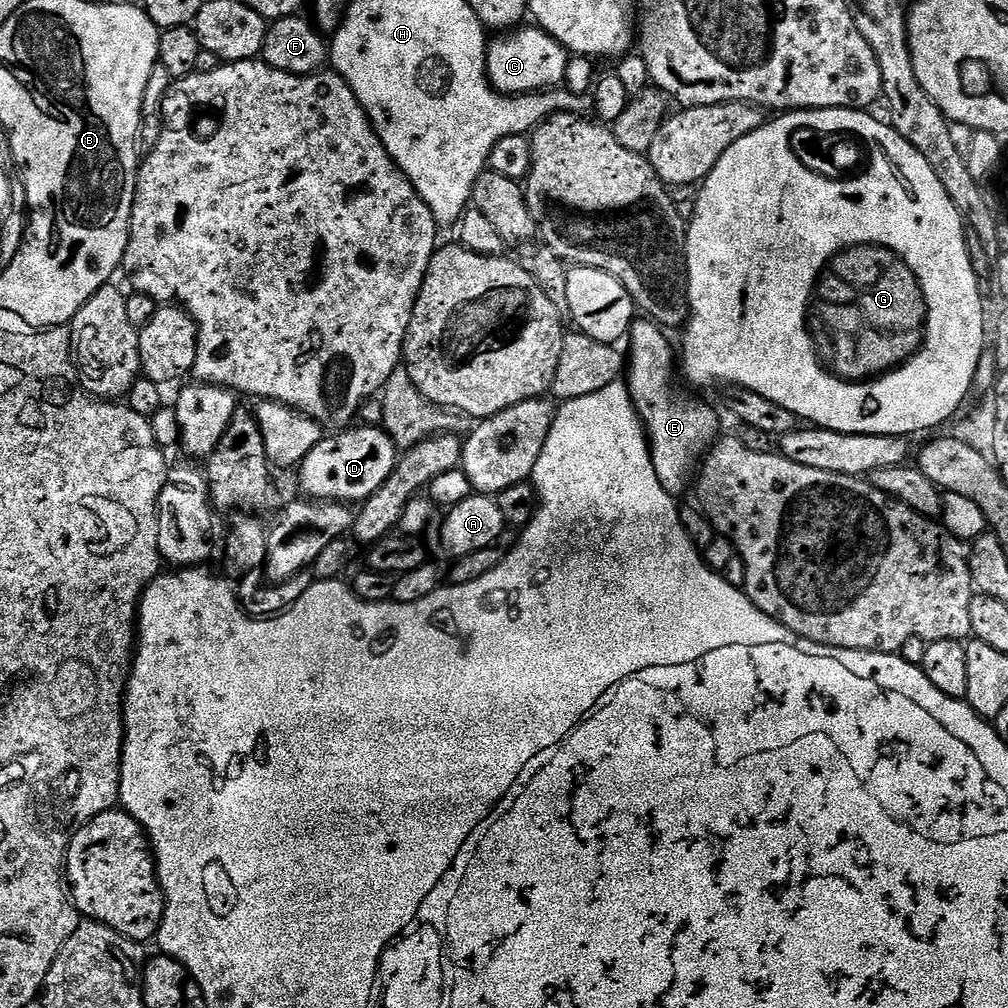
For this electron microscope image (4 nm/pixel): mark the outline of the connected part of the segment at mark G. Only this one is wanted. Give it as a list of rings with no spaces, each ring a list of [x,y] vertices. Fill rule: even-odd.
[[[852,240],[851,246],[841,246],[830,271],[819,281],[818,300],[819,296],[820,324],[830,339],[841,344],[840,353],[830,360],[833,373],[840,364],[844,368],[852,368],[852,364],[888,364],[884,372],[868,372],[868,380],[888,380],[888,376],[922,354],[922,346],[928,340],[932,304],[928,304],[920,272],[892,244],[884,244],[884,240]],[[856,352],[860,352],[858,358],[852,356]]]

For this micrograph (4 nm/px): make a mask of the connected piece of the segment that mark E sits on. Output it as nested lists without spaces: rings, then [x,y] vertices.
[[[651,319],[632,321],[632,353],[629,351],[626,356],[626,383],[636,413],[644,421],[654,470],[667,492],[680,494],[688,484],[687,476],[691,472],[693,475],[694,469],[721,435],[720,416],[706,401],[672,384],[676,380],[676,372],[678,376],[678,356],[672,353],[667,335],[669,333]]]

